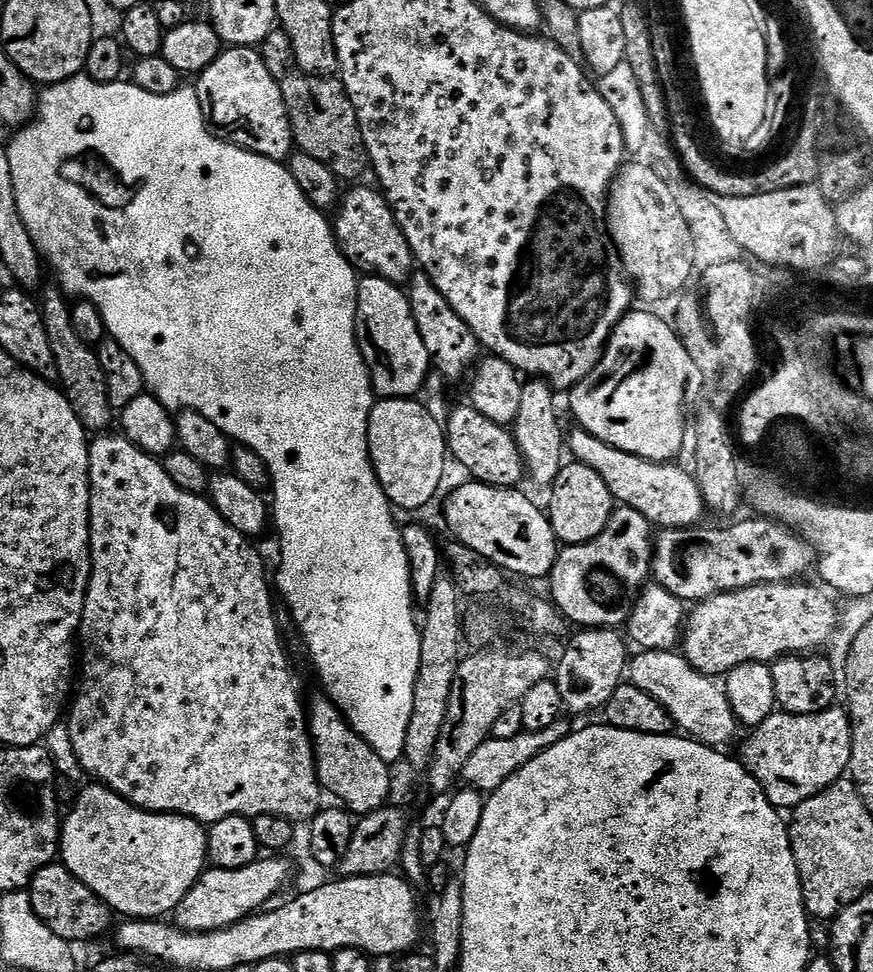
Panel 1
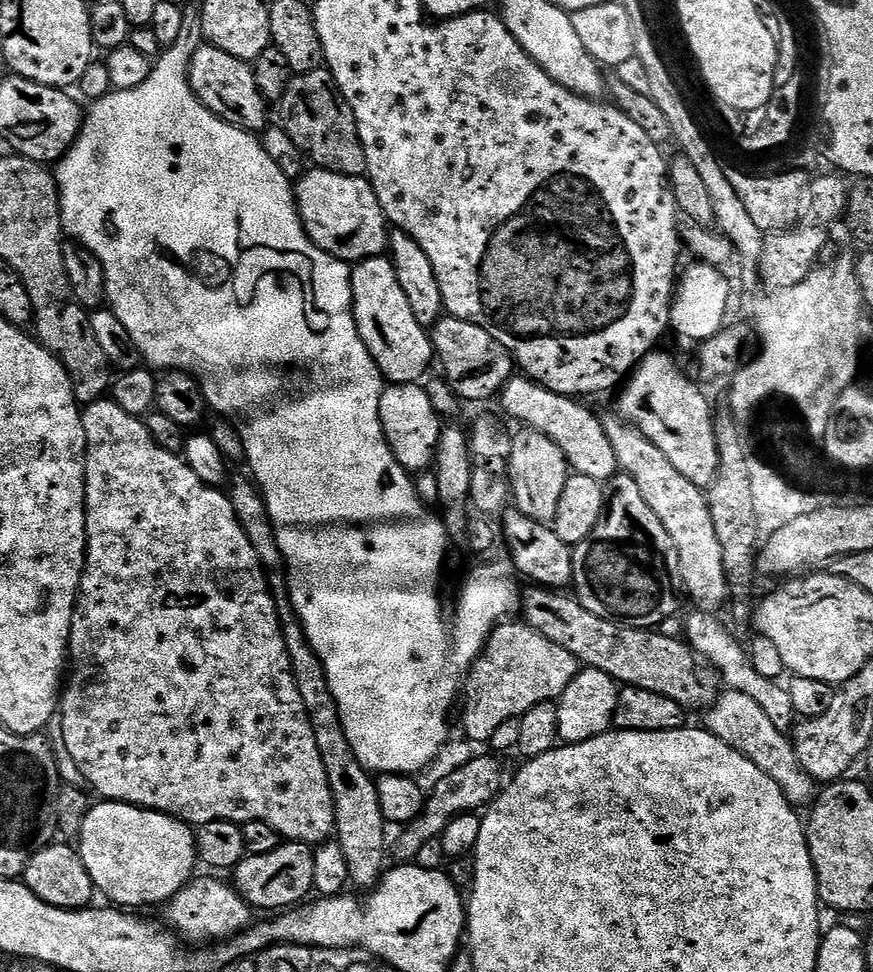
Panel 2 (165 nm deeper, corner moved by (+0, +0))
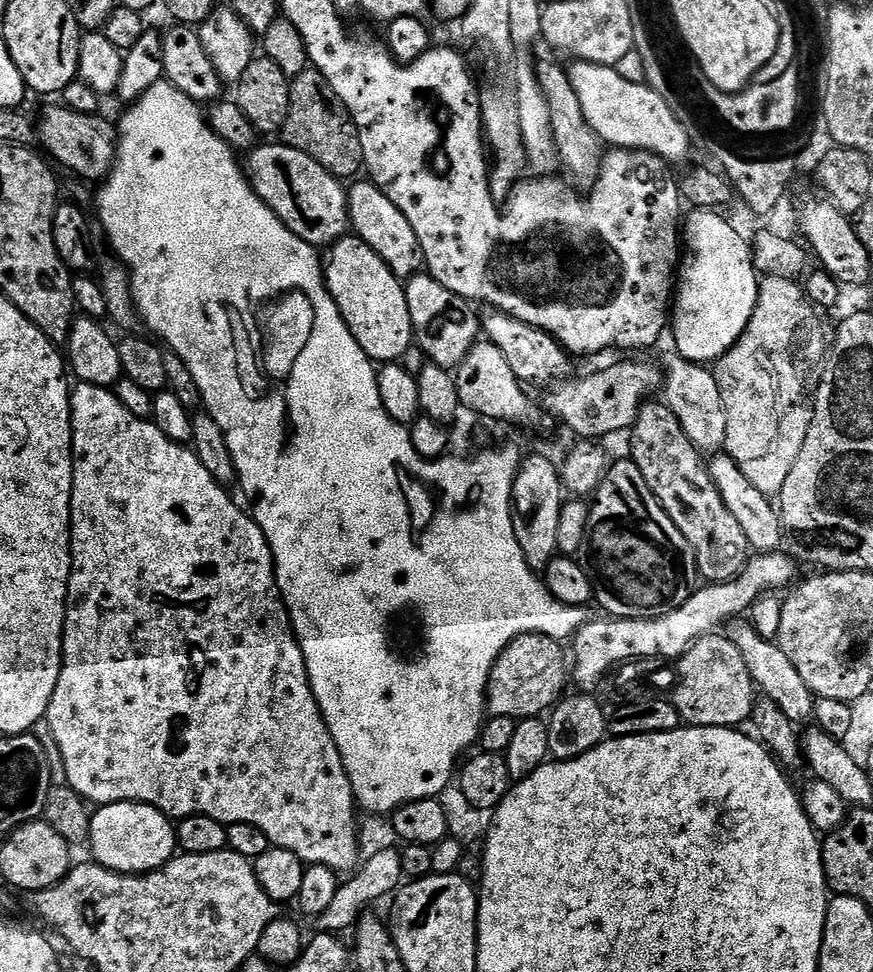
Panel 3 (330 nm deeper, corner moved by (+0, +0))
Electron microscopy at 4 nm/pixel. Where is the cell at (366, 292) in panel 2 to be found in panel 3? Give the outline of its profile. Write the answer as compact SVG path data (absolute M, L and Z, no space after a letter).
M355 234L341 237L328 253L322 268L324 282L358 346L373 362L396 362L404 358L400 356L406 355L408 347L414 344L405 285Z

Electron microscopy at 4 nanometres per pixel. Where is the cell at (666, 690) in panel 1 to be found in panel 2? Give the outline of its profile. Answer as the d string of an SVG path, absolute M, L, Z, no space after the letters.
M724 690L719 696L720 693L707 709L707 731L713 732L718 739L726 742L726 746L738 750L738 754L750 758L750 762L754 762L754 766L758 766L762 774L769 776L784 791L784 796L793 809L807 809L817 795L818 784L802 770L789 737L778 731L770 718L766 718L766 710L762 710L762 706L754 702L754 698L746 698L746 694L731 690Z

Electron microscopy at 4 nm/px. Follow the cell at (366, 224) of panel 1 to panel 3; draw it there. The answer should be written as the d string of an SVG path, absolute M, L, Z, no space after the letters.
M283 142L257 145L247 155L246 175L252 189L296 237L315 248L329 247L347 235L347 189L337 177L300 150Z

